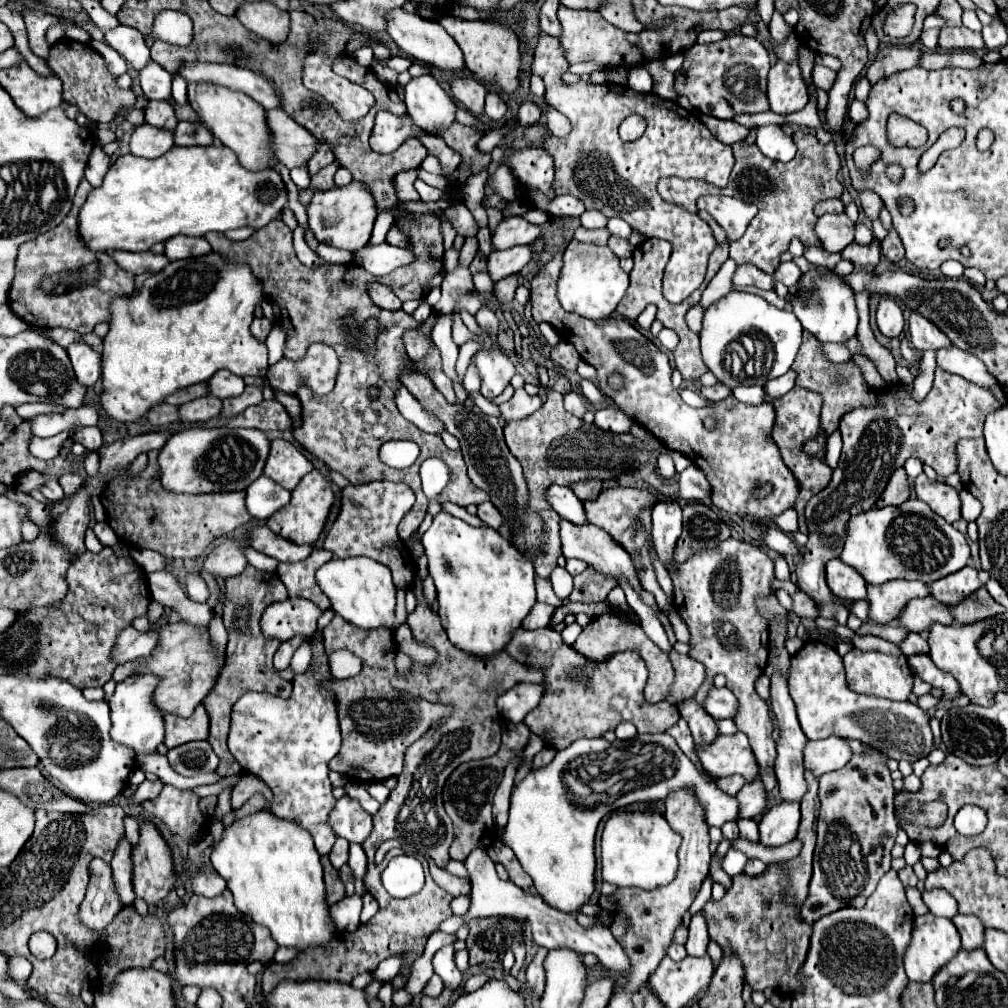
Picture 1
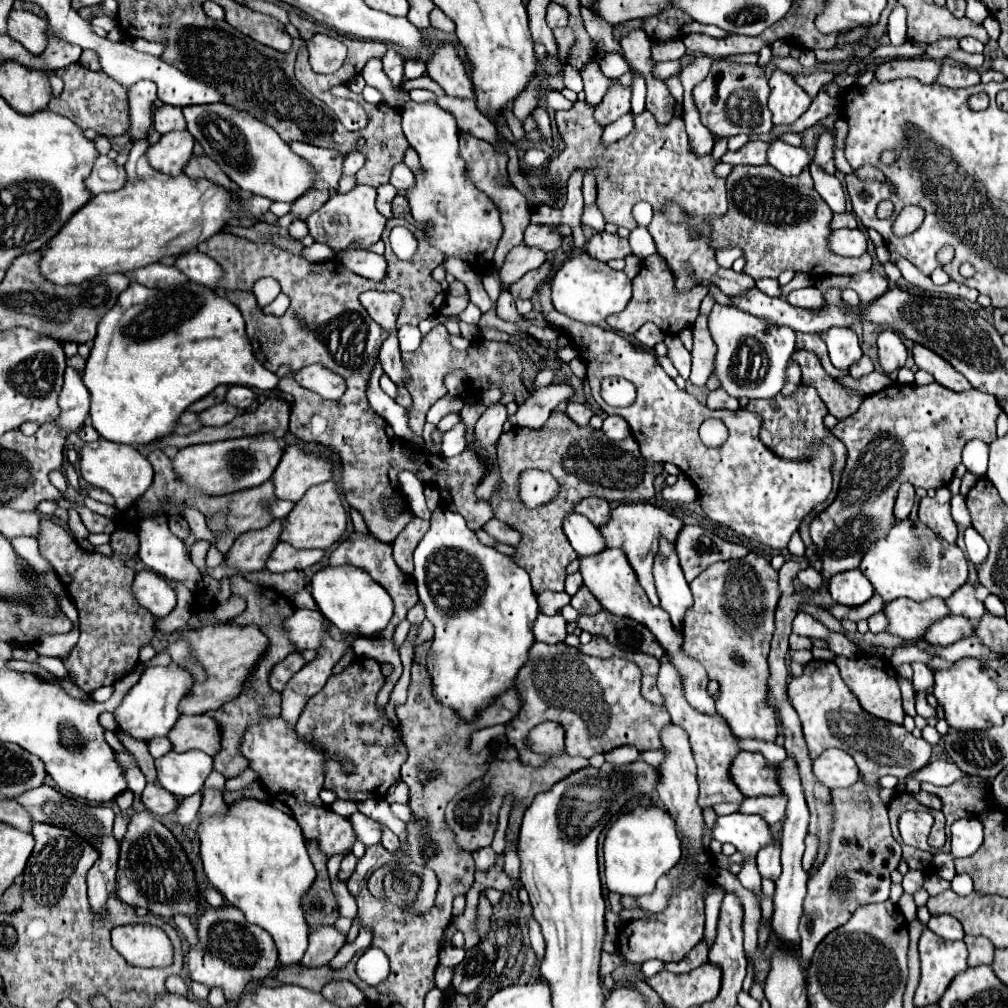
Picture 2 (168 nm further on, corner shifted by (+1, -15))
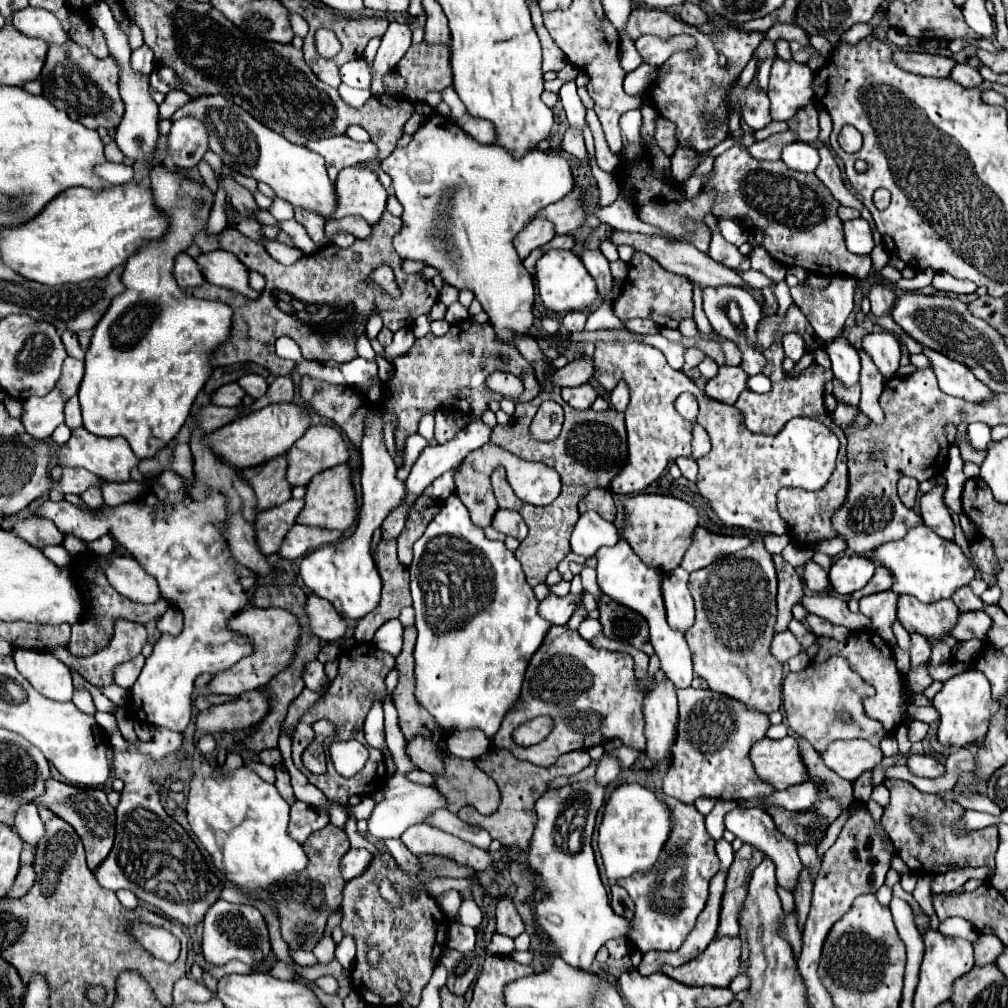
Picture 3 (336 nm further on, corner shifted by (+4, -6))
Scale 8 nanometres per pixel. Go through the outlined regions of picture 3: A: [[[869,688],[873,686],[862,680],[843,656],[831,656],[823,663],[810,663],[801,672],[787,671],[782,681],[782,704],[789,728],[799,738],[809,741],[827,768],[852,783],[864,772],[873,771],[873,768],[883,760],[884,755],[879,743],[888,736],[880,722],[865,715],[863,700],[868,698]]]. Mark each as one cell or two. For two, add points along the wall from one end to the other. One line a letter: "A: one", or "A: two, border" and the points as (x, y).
A: two, border (878, 745), (862, 738), (836, 739), (820, 755)

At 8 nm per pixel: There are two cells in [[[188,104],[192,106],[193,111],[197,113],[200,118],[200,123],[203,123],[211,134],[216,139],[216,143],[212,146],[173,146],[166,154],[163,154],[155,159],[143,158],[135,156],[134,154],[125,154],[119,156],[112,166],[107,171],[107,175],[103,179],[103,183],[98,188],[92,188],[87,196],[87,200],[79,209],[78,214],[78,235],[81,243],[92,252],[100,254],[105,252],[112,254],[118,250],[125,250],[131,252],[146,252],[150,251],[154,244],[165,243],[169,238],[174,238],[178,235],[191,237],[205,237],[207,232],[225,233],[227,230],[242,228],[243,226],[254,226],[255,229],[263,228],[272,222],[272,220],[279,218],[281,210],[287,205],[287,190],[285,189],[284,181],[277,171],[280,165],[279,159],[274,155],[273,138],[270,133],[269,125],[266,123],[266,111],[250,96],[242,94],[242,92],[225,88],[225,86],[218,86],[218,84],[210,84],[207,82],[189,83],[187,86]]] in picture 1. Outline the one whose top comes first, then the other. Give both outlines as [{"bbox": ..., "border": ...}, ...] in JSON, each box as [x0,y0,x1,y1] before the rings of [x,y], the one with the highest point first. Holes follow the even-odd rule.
[{"bbox":[187,82,279,172],"border":[[[207,82],[189,83],[187,86],[188,104],[200,118],[216,141],[230,148],[243,168],[251,172],[264,169],[278,169],[279,159],[274,155],[273,138],[266,123],[266,111],[250,96],[242,92],[210,84]]]},{"bbox":[77,142,288,254],"border":[[[218,142],[212,146],[175,145],[155,159],[125,154],[113,162],[103,183],[89,192],[79,209],[77,232],[81,243],[92,252],[112,254],[118,250],[150,251],[157,242],[165,243],[178,235],[205,237],[207,232],[225,233],[243,226],[263,228],[279,218],[281,210],[287,205],[288,194],[279,173],[276,169],[246,170],[237,161],[235,153]]]}]

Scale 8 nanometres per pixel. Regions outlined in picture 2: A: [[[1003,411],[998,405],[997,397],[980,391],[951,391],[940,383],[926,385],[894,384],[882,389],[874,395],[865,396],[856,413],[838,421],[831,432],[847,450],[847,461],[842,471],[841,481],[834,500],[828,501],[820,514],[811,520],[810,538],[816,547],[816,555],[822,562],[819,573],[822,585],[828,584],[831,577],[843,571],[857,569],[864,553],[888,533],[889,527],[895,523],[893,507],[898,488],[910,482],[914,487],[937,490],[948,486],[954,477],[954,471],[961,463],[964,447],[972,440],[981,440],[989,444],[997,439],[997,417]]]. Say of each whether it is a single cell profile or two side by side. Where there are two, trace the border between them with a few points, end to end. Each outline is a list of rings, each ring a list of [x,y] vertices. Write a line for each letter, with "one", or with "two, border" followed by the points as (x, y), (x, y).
A: one

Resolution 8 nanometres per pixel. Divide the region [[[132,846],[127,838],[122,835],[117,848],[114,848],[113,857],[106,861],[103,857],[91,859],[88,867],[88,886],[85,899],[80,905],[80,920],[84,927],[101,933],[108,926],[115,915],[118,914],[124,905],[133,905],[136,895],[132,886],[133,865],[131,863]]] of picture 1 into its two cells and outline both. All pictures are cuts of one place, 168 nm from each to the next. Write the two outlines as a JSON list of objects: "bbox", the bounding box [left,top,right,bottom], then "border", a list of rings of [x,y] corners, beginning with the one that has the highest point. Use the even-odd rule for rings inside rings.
[{"bbox":[110,835,136,905],"border":[[[122,835],[117,848],[114,848],[113,857],[110,858],[114,887],[116,887],[120,900],[124,905],[133,905],[136,898],[132,886],[131,849],[131,844]]]},{"bbox":[80,857,124,933],"border":[[[103,857],[91,859],[88,875],[85,899],[80,905],[80,920],[84,927],[101,933],[124,904],[114,887],[110,861]]]}]

